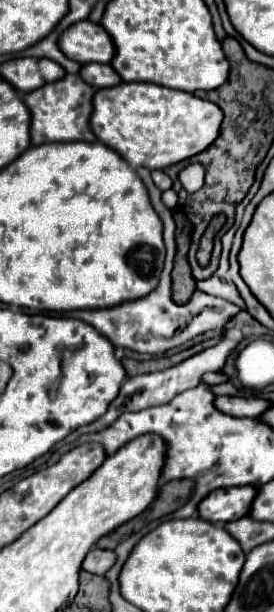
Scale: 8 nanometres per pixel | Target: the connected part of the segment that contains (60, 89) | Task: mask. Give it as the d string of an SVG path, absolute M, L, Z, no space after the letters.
M67 74L65 78L45 84L43 88L37 88L29 94L25 94L25 104L31 110L31 144L39 146L45 142L69 142L69 140L83 140L91 142L97 140L97 136L89 128L91 112L93 112L93 94L95 88L91 88L81 76Z

